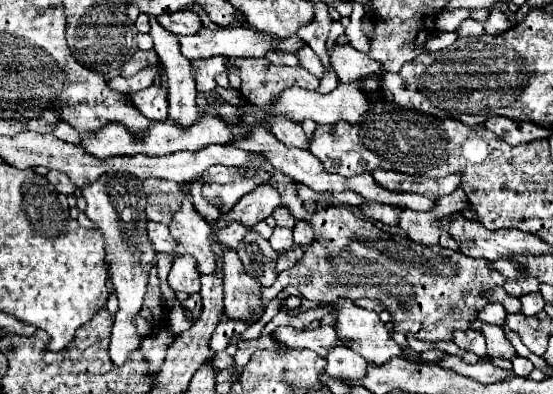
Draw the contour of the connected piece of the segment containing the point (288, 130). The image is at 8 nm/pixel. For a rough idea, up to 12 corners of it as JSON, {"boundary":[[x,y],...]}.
{"boundary":[[274,117],[266,129],[292,147],[308,149],[300,123]]}

